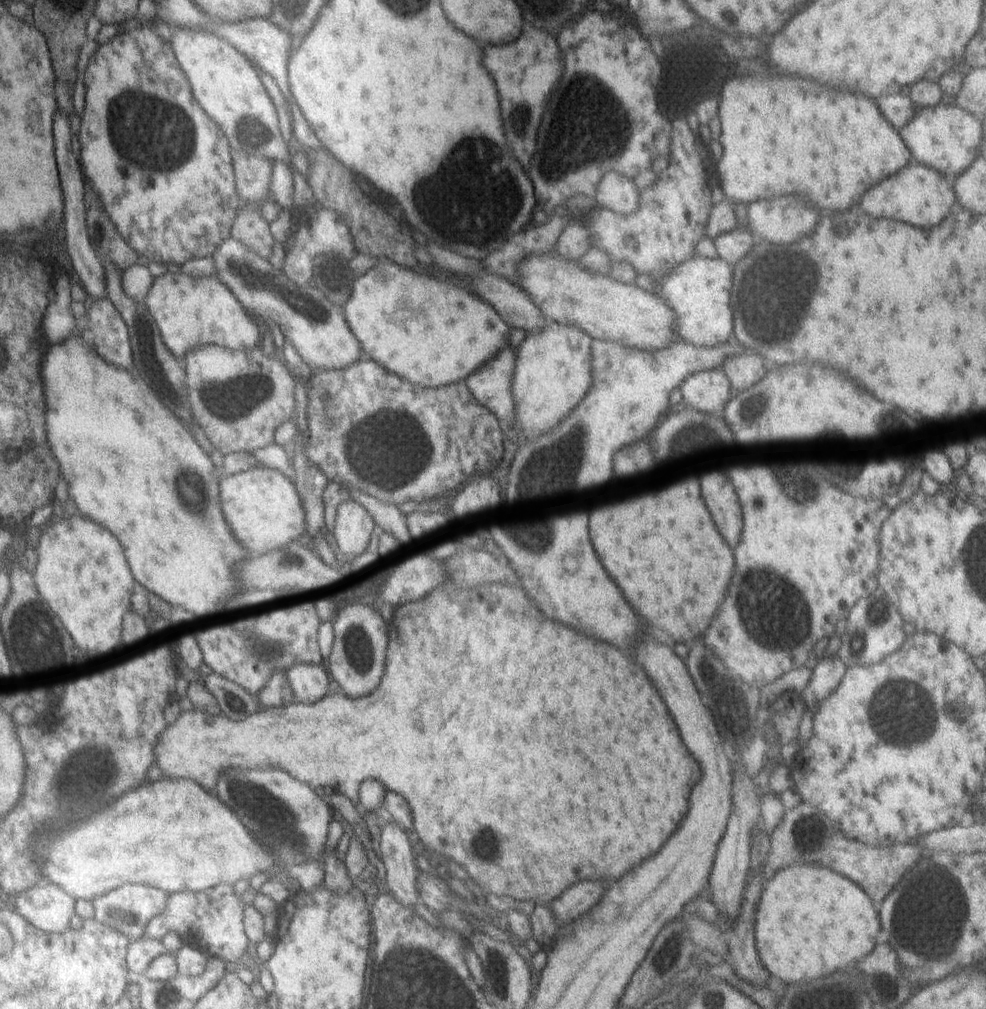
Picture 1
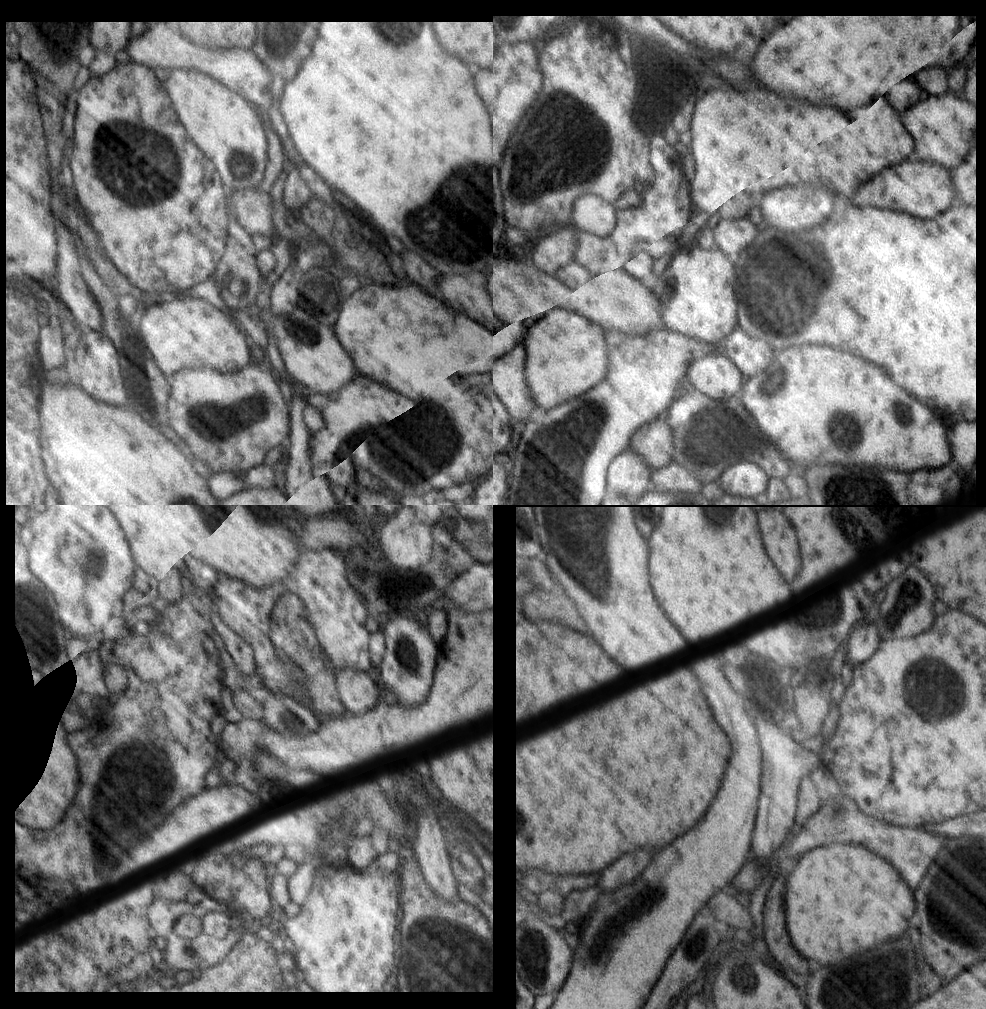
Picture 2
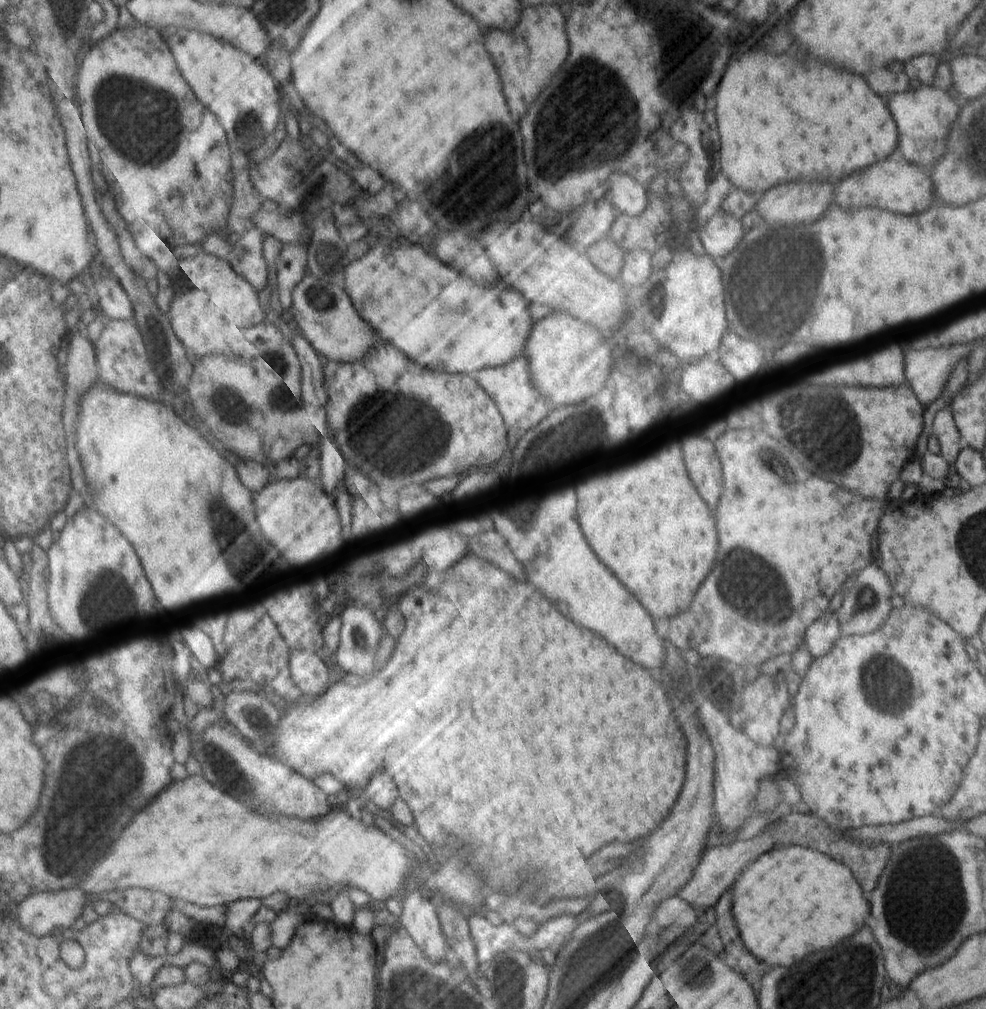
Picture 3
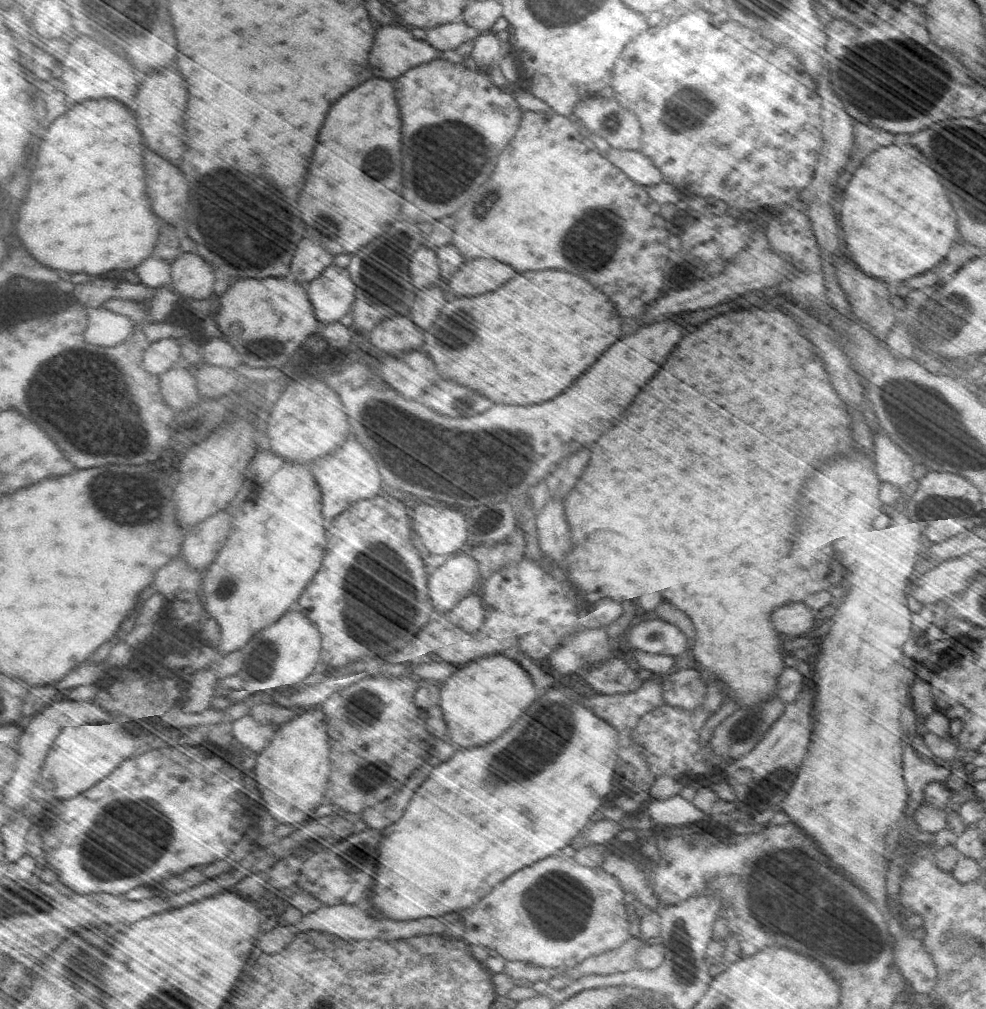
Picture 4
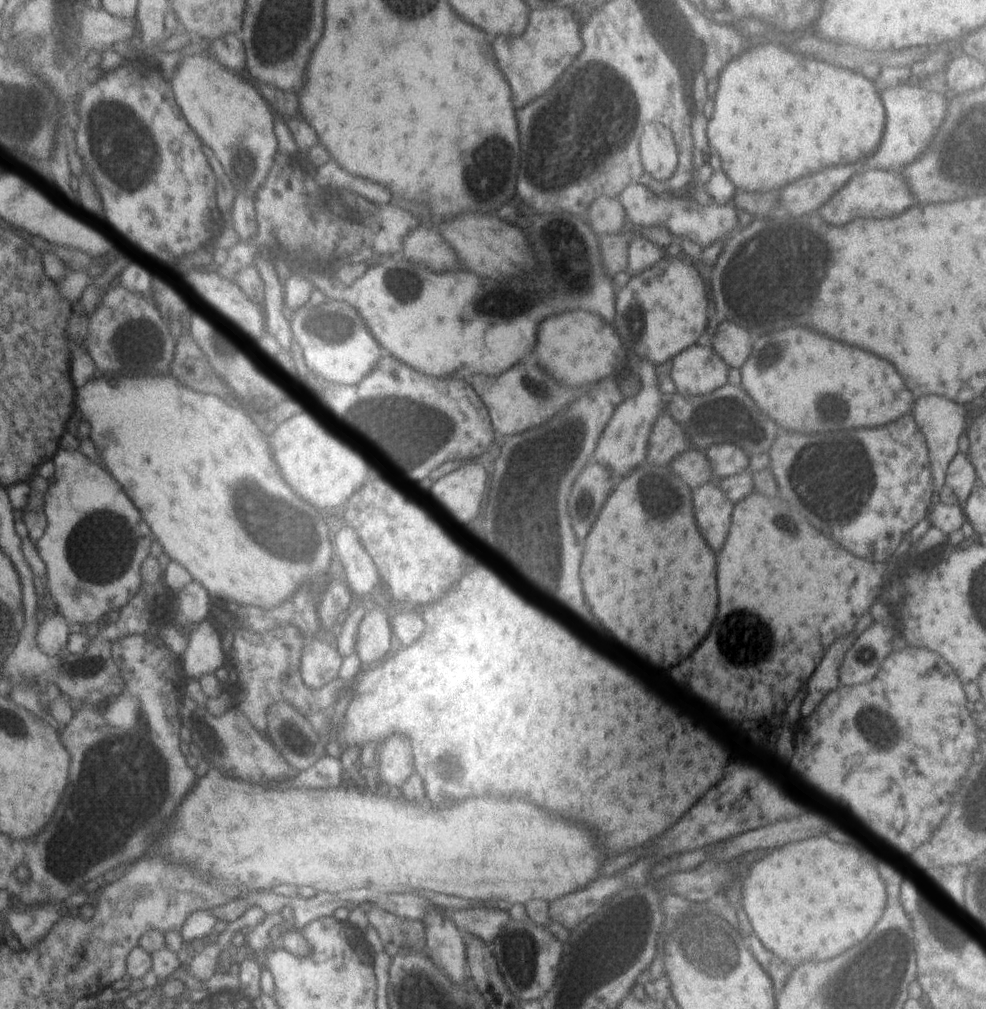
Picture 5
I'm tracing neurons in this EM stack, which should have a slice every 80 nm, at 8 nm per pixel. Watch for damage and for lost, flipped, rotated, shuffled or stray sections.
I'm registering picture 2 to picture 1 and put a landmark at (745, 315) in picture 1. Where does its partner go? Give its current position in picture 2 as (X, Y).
(751, 304)

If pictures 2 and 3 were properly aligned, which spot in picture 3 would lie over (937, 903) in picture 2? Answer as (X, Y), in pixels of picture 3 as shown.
(893, 907)

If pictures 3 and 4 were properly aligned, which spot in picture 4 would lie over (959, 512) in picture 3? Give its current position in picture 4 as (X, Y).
(529, 27)

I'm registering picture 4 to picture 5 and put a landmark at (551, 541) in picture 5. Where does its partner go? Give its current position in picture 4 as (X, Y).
(488, 435)

